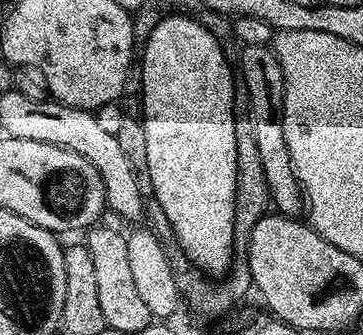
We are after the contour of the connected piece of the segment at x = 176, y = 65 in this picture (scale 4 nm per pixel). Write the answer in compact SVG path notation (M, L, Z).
M169 17L166 21L161 21L157 26L154 27L153 30L149 33L149 38L145 41L145 54L140 54L139 57L139 65L141 61L141 113L145 116L145 125L143 124L143 132L145 135L145 146L147 147L147 171L149 172L149 178L151 179L151 183L153 184L153 196L152 200L154 202L157 201L157 205L161 208L161 213L165 216L165 221L167 224L173 228L173 237L177 240L177 245L179 248L185 252L184 260L188 262L190 266L194 269L199 269L202 273L206 275L225 275L228 274L230 268L234 262L233 255L233 232L235 231L235 211L237 208L235 207L235 191L237 190L237 122L238 118L236 116L233 117L233 104L236 103L237 97L239 101L239 89L233 86L233 77L235 81L235 69L229 66L229 61L225 58L225 53L221 50L221 45L217 42L217 37L212 33L211 30L208 29L205 25L200 25L199 22L196 21L193 17Z

